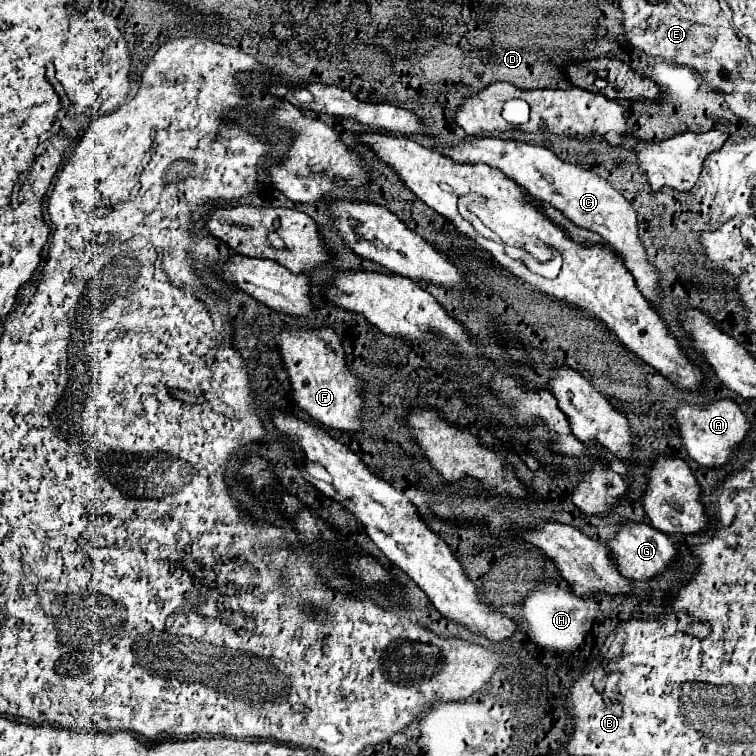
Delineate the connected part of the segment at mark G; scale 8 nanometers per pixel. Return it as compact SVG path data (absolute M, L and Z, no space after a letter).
M624 524L620 528L620 532L608 542L608 548L612 550L612 556L618 562L618 570L624 578L630 580L648 580L648 578L656 578L660 574L664 574L668 570L668 566L678 562L678 550L674 546L674 542L662 534L660 530L648 526L648 524Z

